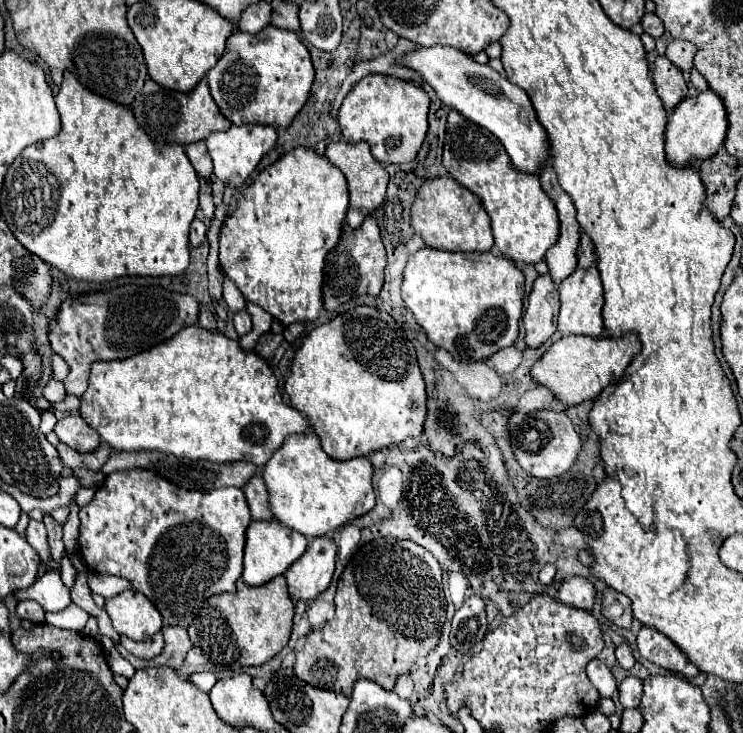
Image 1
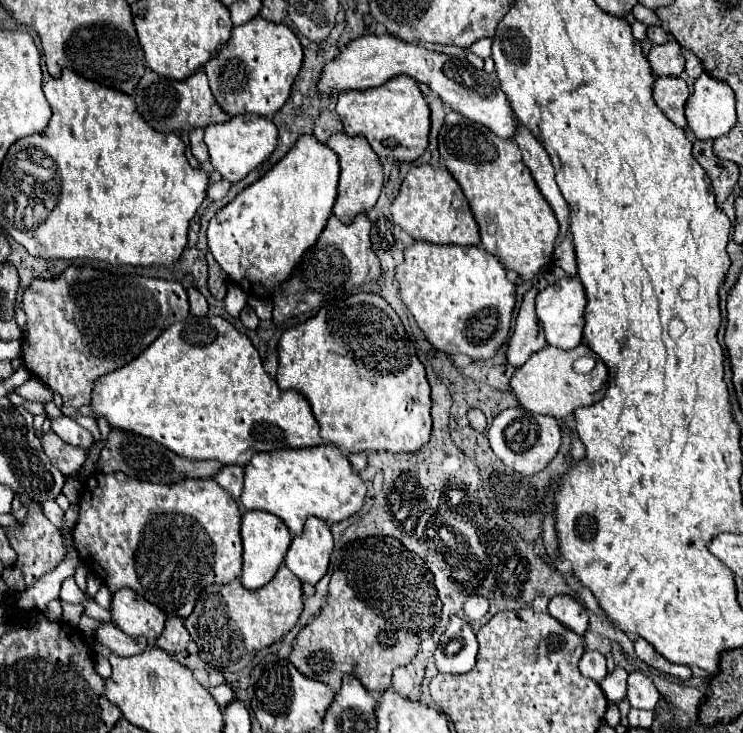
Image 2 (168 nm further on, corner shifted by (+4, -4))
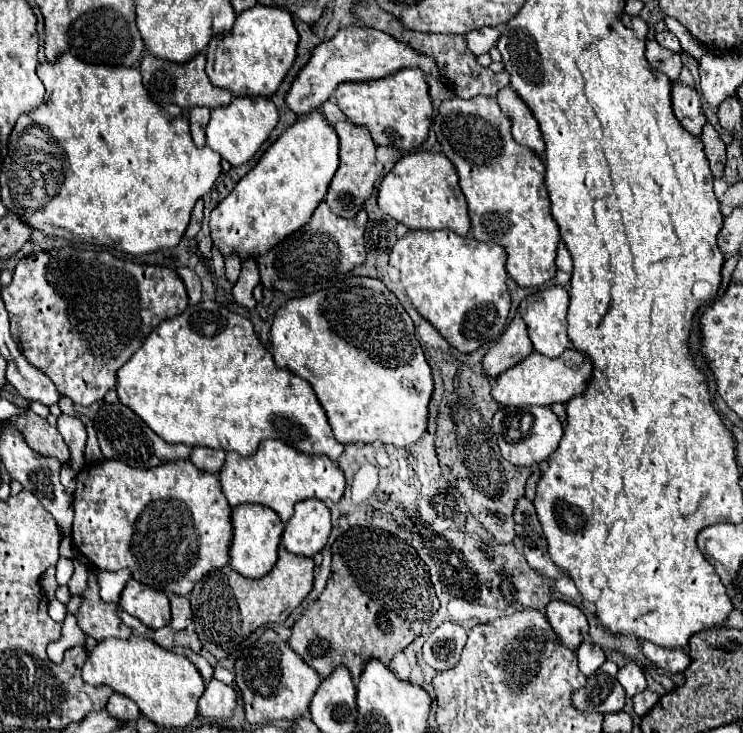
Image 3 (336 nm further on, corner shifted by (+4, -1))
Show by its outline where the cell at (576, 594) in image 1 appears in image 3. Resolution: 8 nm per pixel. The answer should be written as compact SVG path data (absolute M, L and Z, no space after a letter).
M552 600L546 606L546 616L548 616L550 626L562 640L562 644L568 646L570 650L576 650L588 634L588 620L584 612L570 602Z

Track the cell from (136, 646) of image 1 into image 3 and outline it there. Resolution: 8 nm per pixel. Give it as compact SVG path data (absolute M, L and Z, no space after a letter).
M90 568L88 578L88 590L82 594L82 608L76 614L80 628L92 636L94 640L102 642L106 638L120 638L126 640L132 636L132 628L128 628L118 616L116 616L116 604L106 604L98 596L98 584L94 570Z

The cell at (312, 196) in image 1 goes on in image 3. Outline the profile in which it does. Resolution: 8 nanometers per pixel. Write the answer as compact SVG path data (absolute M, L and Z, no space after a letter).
M312 112L300 118L294 126L290 126L260 158L256 168L252 168L236 188L212 210L210 214L210 236L214 246L222 252L222 256L238 256L240 260L246 258L260 258L268 250L272 250L278 242L286 240L290 234L298 232L306 222L312 218L318 204L324 200L326 190L330 186L332 176L338 170L338 136L334 128L324 120L320 112Z

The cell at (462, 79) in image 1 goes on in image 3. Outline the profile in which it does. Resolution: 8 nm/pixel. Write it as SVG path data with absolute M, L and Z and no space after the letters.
M354 24L354 26L340 28L334 38L324 40L320 46L314 48L308 64L300 70L298 78L294 80L294 84L286 96L286 102L298 116L306 116L306 114L310 114L310 110L320 108L332 96L332 92L336 90L338 84L378 80L378 78L384 78L402 68L420 68L426 76L434 76L438 80L448 80L446 74L442 74L436 66L438 64L434 64L430 56L418 54L414 48L406 46L404 42L398 42L390 34L380 32L376 28L362 26L362 24Z

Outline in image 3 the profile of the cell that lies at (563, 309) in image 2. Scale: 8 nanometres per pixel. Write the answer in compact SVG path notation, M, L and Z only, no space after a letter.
M548 286L544 290L538 290L530 296L526 296L520 302L518 312L522 314L526 326L528 326L528 334L534 342L534 350L546 354L548 358L558 358L560 354L568 348L570 340L568 340L568 322L566 322L566 314L568 314L568 306L570 306L570 294L566 292L566 288L562 286Z

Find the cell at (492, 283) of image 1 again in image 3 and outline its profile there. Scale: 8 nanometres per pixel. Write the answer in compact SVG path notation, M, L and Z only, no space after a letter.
M410 230L390 252L390 264L400 270L412 306L462 354L498 340L506 328L510 294L504 262L506 252L498 244L482 244L450 230Z

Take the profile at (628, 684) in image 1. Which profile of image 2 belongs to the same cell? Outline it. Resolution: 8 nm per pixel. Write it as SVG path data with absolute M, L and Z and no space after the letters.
M634 671L628 675L628 701L632 707L638 707L638 709L654 709L658 699L660 699L660 693L658 689L654 687L652 679Z

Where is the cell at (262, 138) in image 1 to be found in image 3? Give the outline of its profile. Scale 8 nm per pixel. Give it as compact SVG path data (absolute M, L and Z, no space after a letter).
M234 98L228 106L216 108L210 116L206 126L206 142L208 146L218 152L224 160L228 160L234 168L246 164L268 140L270 132L278 124L278 110L272 100L266 98Z

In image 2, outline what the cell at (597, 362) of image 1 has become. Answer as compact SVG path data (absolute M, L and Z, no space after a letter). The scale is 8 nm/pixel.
M578 345L570 351L554 349L554 347L544 347L538 353L534 353L522 367L516 369L516 373L510 379L512 395L516 397L518 405L524 407L526 411L532 413L542 413L542 415L552 415L556 419L566 419L574 413L578 407L586 407L590 403L596 403L604 397L604 385L608 377L608 369L602 359L596 357L596 367L588 375L576 375L572 371L572 363L582 357L582 355L594 355L586 345Z

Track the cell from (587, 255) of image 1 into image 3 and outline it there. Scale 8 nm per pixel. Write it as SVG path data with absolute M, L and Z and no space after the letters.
M560 240L560 244L558 244L558 256L556 256L556 266L558 266L558 270L562 270L562 272L572 272L572 258L570 258L570 252L566 250L566 246L564 246L564 242Z

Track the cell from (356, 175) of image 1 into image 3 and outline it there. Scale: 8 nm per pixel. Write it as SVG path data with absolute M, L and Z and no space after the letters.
M338 122L334 130L340 138L340 168L330 182L324 202L334 214L342 218L354 218L358 210L362 210L364 202L372 196L374 184L382 174L382 164L376 160L376 146L370 138L370 132L364 126L356 126L352 122Z

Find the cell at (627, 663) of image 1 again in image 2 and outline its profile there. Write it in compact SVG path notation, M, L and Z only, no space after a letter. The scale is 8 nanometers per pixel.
M616 667L600 681L600 687L610 703L620 703L626 697L626 677L628 673L622 667Z

